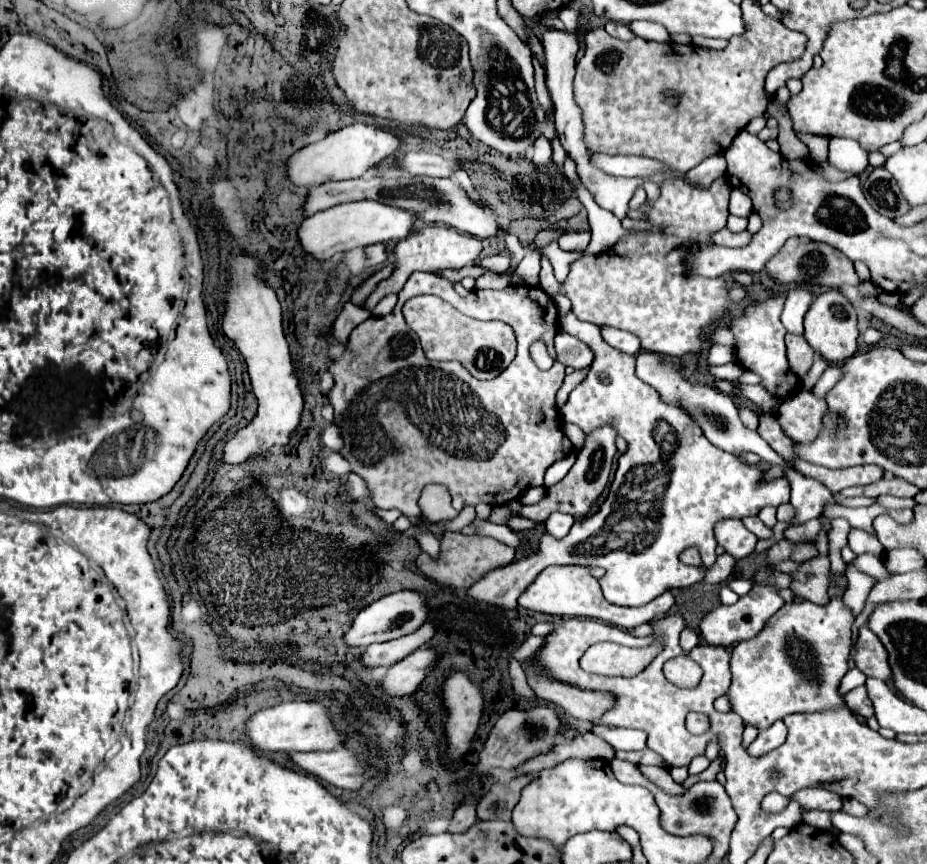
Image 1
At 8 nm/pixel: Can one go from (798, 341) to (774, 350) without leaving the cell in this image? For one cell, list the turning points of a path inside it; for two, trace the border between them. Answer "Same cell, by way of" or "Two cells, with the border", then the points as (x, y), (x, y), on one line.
Two cells, with the border (787, 333), (785, 335), (785, 345), (788, 364), (790, 370), (796, 376), (798, 376), (799, 379), (801, 379)

